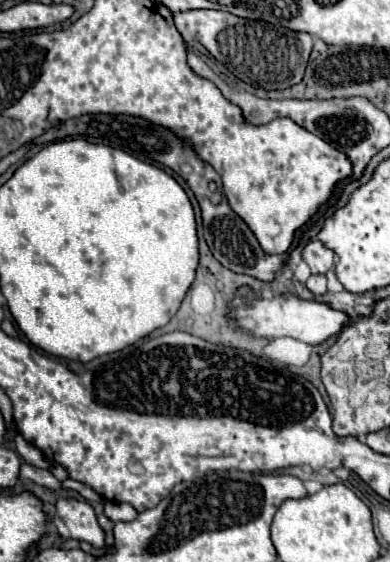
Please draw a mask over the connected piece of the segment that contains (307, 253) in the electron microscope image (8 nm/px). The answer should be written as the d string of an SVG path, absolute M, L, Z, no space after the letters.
M311 239L305 247L303 247L303 261L309 265L311 273L329 273L335 265L335 253L327 247L323 247L323 243L319 243L317 239Z

